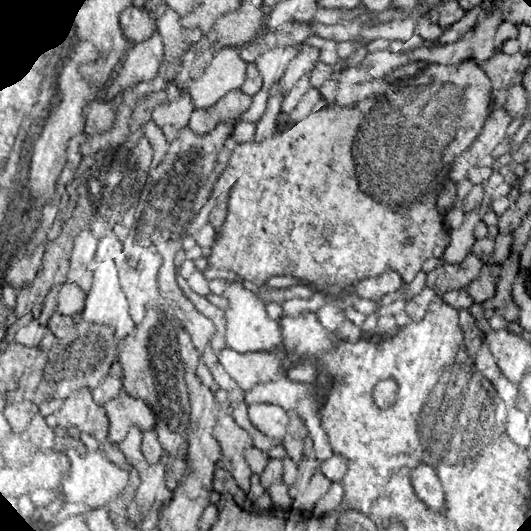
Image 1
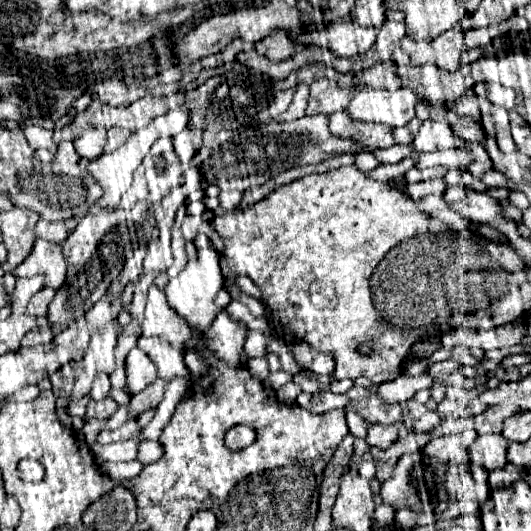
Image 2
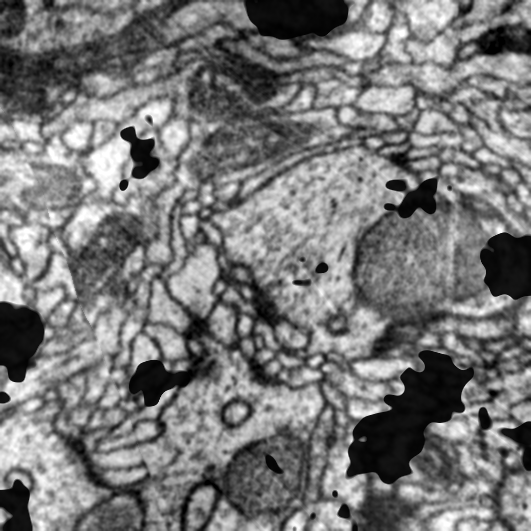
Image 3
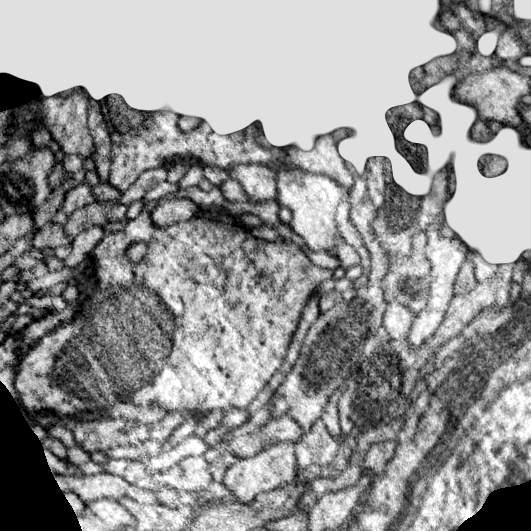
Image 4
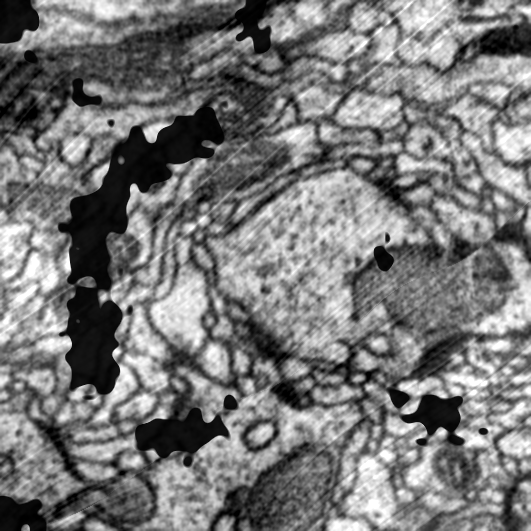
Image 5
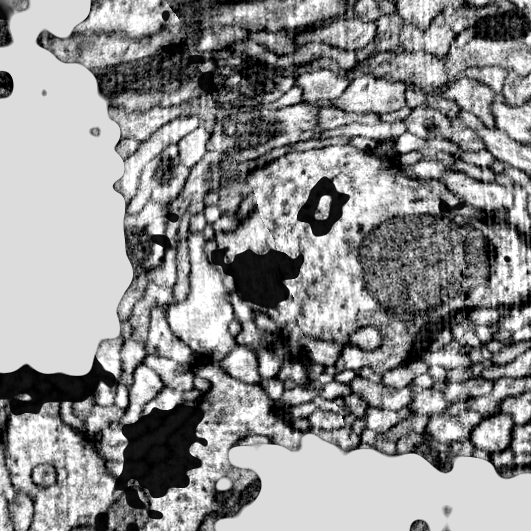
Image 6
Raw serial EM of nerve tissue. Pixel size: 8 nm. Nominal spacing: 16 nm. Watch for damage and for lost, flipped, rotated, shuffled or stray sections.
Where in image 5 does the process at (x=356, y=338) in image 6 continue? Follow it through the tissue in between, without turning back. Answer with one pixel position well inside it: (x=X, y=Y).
(x=379, y=344)

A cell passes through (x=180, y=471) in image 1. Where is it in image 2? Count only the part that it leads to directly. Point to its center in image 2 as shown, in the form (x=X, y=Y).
(x=43, y=334)

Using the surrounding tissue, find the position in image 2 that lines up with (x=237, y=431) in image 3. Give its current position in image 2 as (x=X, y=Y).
(x=240, y=458)

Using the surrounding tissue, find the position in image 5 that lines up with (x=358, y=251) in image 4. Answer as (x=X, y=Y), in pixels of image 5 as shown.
(x=173, y=245)

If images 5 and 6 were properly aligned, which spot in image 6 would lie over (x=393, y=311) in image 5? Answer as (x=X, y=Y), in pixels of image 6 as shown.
(x=380, y=299)

